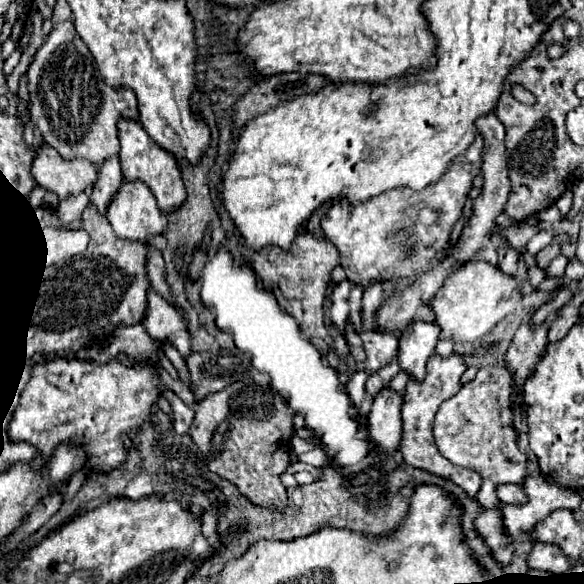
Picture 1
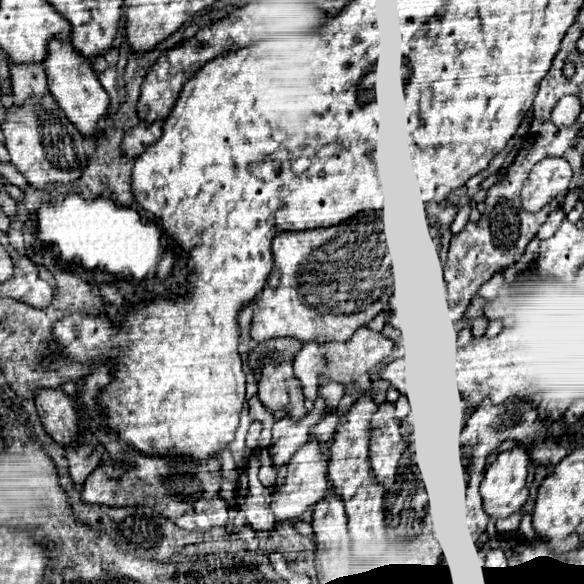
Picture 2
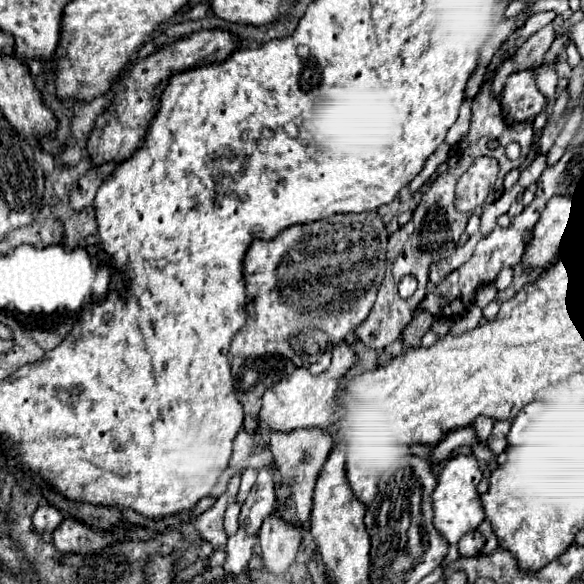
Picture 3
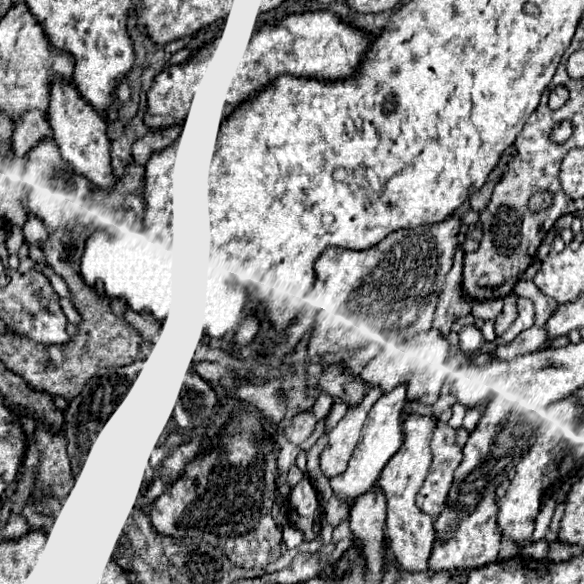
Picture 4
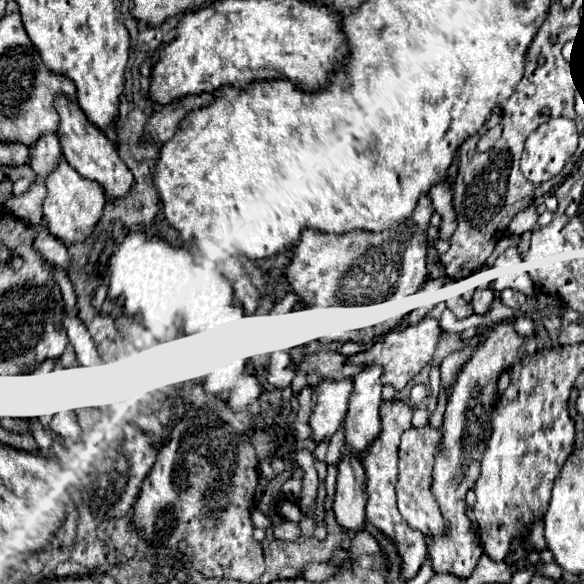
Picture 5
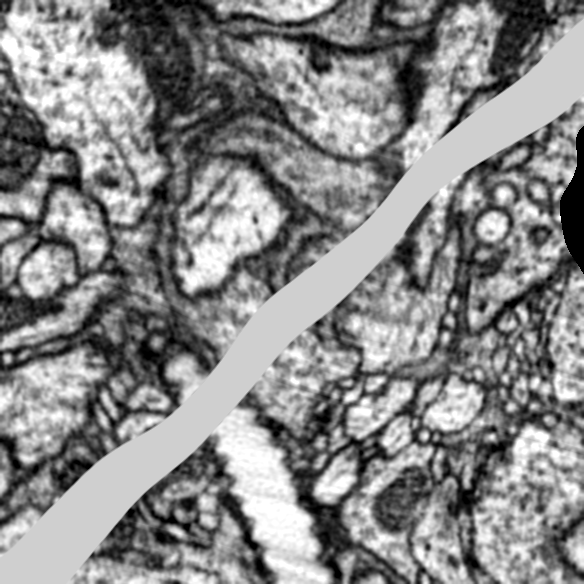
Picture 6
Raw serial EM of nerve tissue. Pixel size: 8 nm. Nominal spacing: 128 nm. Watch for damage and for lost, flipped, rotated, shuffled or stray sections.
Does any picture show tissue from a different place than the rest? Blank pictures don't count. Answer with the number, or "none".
none

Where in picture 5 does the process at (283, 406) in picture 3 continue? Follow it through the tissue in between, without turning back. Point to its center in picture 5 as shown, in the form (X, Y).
(404, 354)

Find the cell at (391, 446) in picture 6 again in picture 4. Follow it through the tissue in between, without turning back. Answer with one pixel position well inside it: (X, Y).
(382, 436)

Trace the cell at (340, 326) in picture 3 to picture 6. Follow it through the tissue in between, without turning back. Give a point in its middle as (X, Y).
(394, 322)

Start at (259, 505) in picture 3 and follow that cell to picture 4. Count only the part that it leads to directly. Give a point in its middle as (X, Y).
(343, 438)

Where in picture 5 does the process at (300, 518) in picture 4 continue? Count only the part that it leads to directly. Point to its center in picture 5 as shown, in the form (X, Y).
(288, 508)

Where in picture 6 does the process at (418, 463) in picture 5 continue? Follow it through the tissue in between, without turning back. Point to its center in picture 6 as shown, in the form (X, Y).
(436, 543)

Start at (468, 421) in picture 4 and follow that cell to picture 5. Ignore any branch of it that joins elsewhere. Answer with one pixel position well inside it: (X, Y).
(452, 365)

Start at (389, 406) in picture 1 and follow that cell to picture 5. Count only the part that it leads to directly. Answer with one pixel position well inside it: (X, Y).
(350, 504)

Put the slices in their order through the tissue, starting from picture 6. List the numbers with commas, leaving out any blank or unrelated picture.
6, 1, 5, 4, 2, 3

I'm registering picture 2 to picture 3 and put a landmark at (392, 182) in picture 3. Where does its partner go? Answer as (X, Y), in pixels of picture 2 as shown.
(456, 180)

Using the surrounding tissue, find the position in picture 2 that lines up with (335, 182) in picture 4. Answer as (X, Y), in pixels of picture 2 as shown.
(299, 157)

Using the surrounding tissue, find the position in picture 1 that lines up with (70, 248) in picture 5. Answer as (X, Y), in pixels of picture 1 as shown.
(126, 233)

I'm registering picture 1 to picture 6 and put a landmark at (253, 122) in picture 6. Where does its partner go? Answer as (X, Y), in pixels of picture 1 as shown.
(311, 86)

